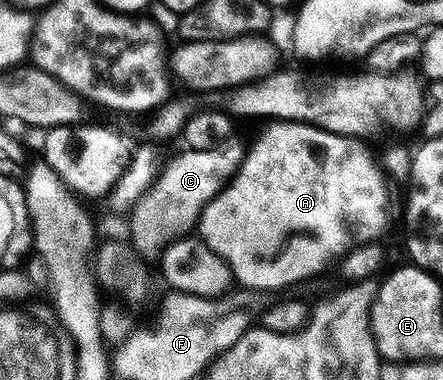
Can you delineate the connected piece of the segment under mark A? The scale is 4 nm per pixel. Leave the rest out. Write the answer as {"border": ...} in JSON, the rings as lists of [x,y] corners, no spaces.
{"border":[[[272,121],[268,128],[253,141],[245,150],[244,159],[240,162],[240,168],[236,171],[236,176],[229,181],[222,190],[214,196],[206,205],[206,209],[200,215],[198,224],[199,238],[204,240],[205,245],[214,249],[222,261],[226,261],[232,270],[235,282],[241,288],[253,291],[263,291],[271,293],[282,287],[292,287],[302,279],[310,275],[316,275],[323,267],[335,264],[344,258],[354,246],[352,240],[352,226],[356,226],[356,231],[364,241],[376,241],[381,237],[384,226],[388,223],[388,183],[384,180],[384,171],[376,164],[376,159],[372,156],[372,151],[367,147],[365,140],[351,135],[339,135],[333,131],[327,131],[321,127],[316,127],[312,123],[296,123],[293,121]]]}

